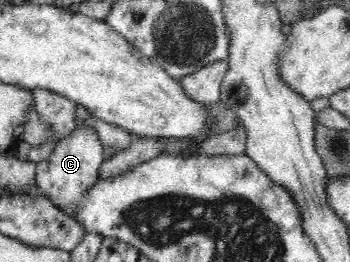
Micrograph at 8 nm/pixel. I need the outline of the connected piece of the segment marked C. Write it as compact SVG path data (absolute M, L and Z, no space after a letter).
M82 125L76 127L58 141L52 153L36 164L35 183L52 204L73 217L75 205L83 198L85 191L96 181L103 164L104 147L96 127Z

